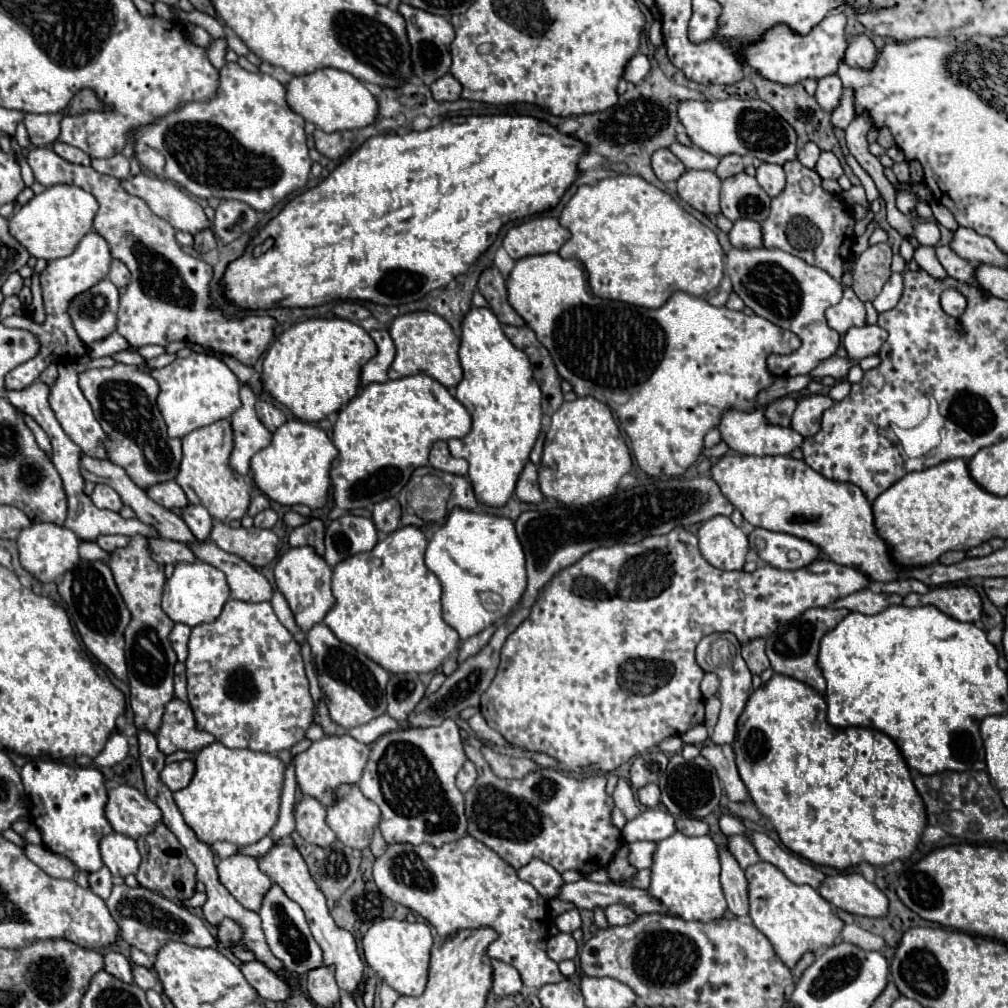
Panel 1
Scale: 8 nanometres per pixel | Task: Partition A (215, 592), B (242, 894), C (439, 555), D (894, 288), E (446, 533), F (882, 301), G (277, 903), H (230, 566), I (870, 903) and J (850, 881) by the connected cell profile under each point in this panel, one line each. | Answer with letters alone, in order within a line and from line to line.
A
B
C E
D F
G
H
I J

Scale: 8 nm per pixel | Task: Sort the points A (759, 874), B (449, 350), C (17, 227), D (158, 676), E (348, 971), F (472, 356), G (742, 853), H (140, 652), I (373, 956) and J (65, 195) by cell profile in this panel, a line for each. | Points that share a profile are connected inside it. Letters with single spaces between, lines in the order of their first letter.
A
B
C J
D H
E
F
G
I

